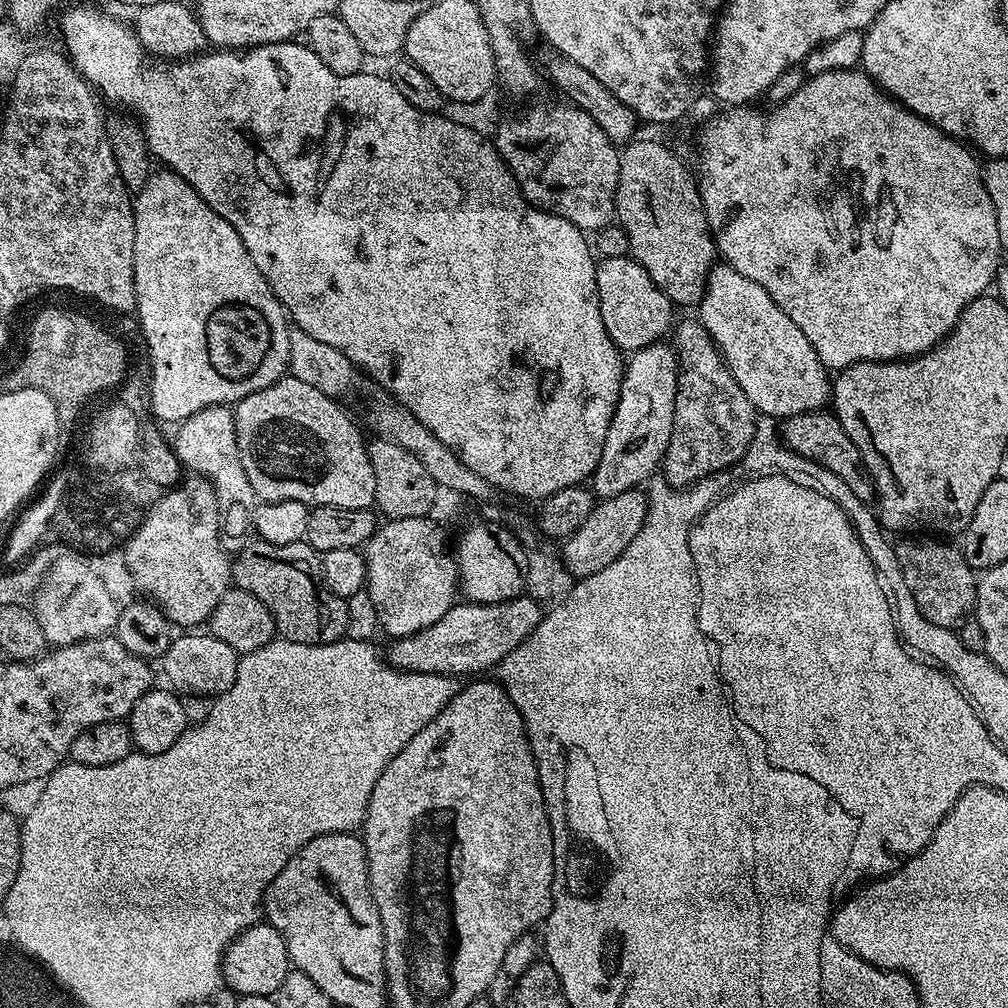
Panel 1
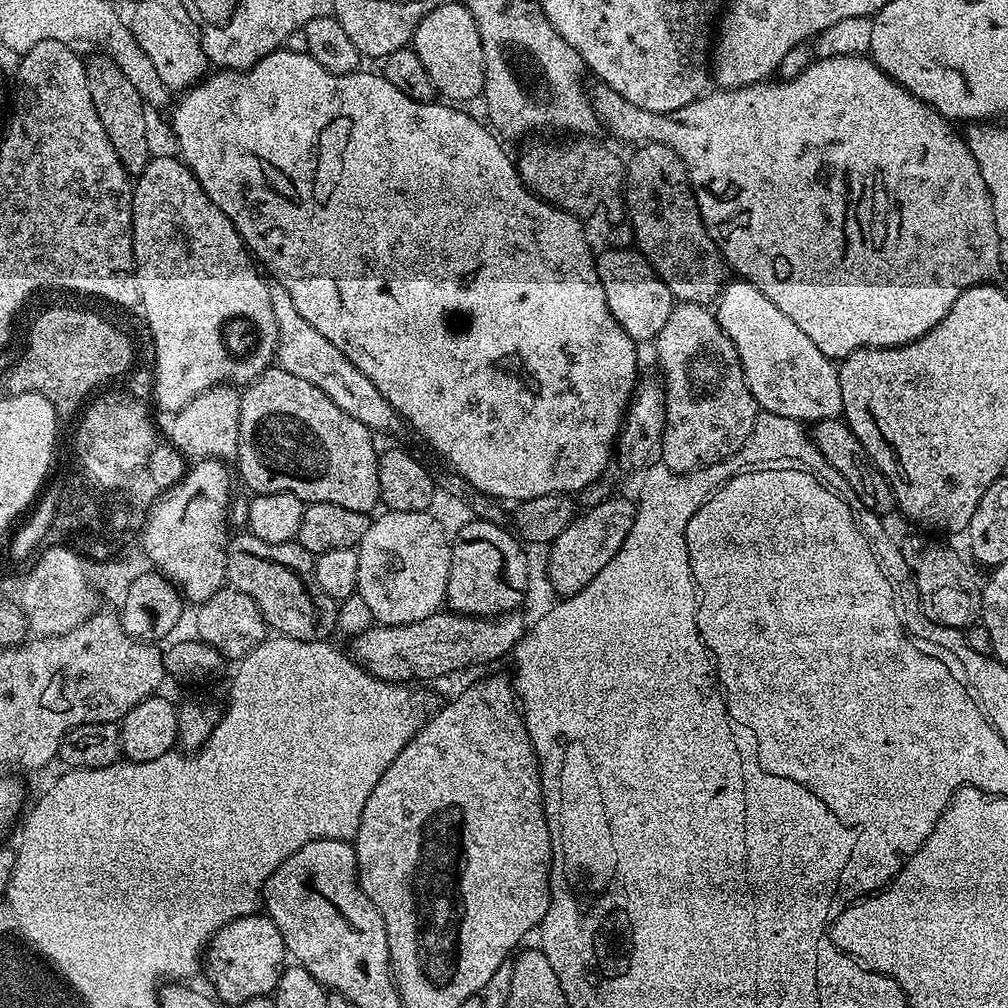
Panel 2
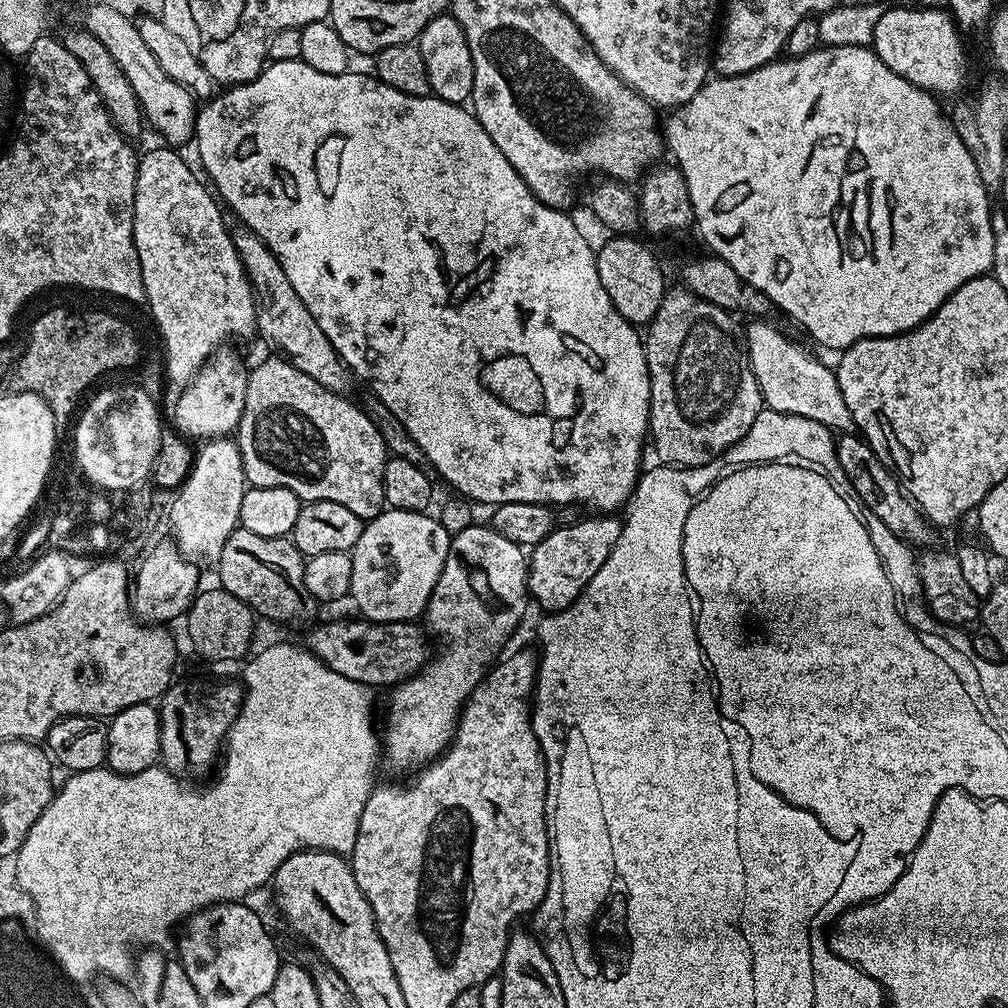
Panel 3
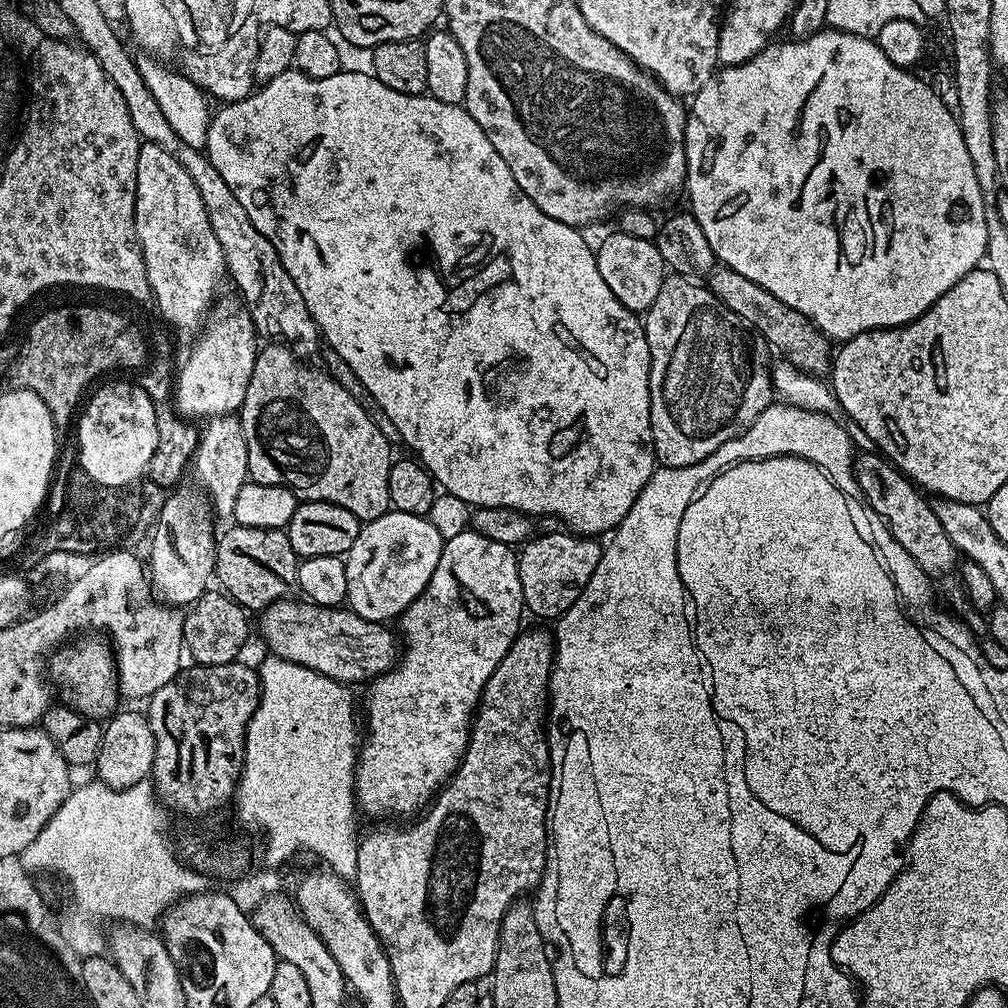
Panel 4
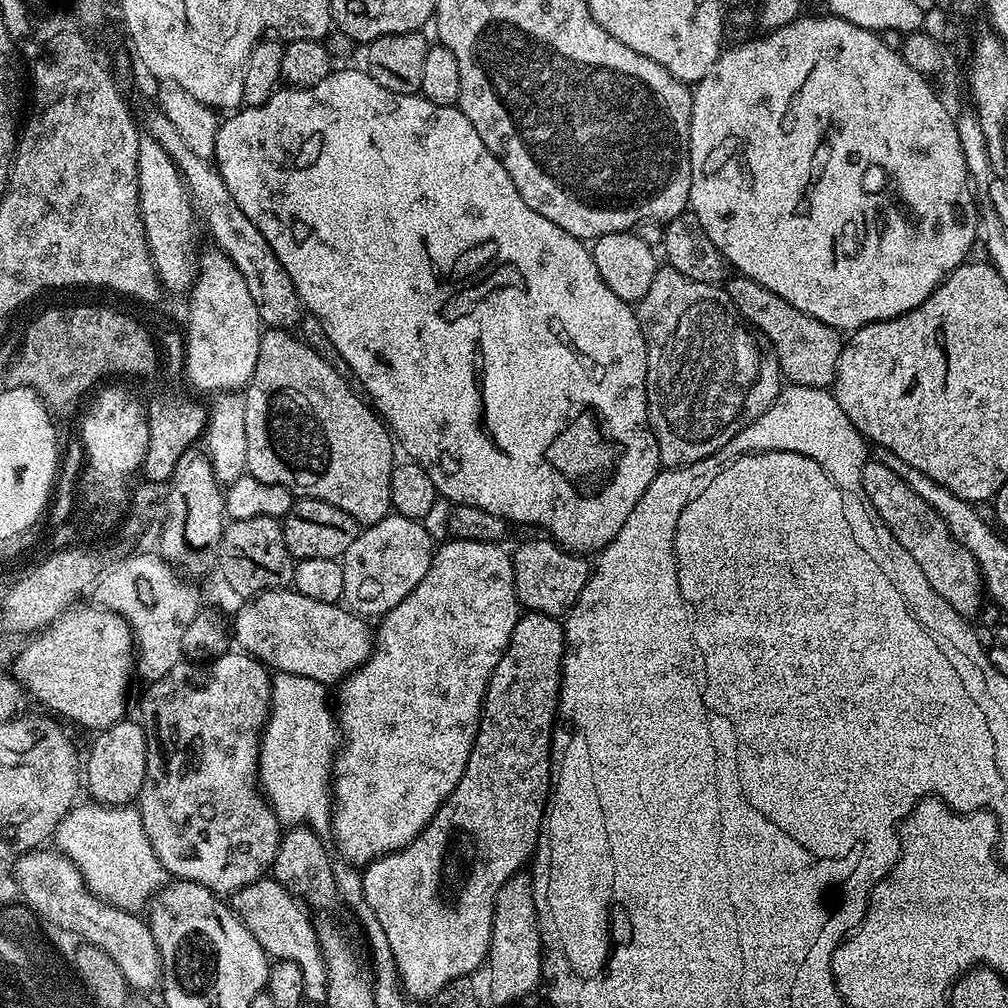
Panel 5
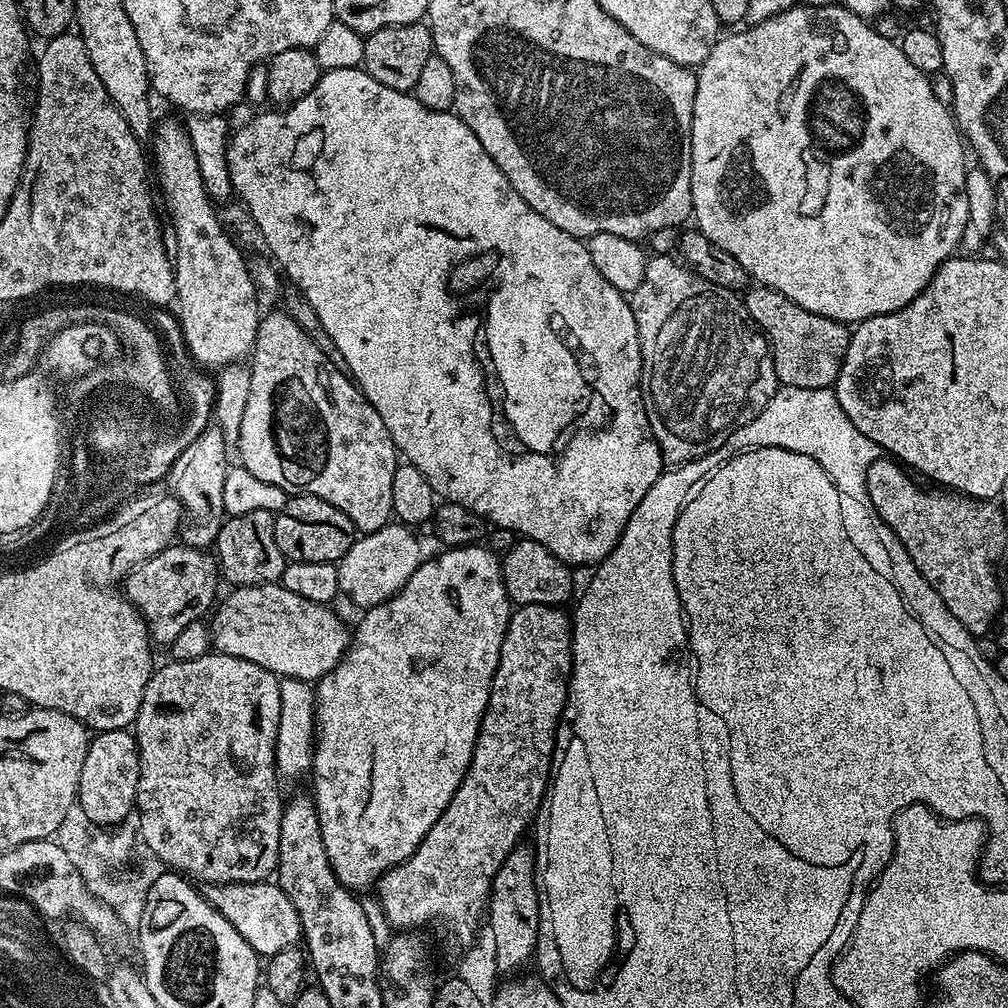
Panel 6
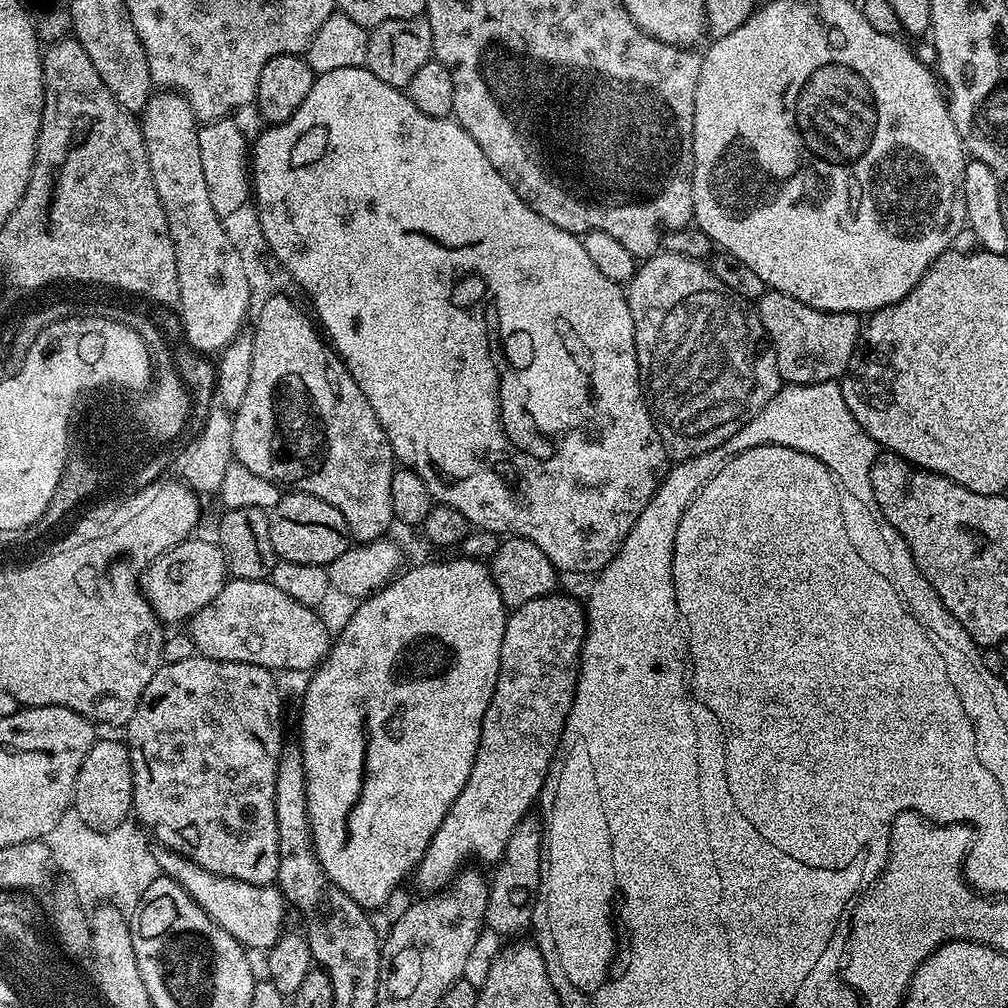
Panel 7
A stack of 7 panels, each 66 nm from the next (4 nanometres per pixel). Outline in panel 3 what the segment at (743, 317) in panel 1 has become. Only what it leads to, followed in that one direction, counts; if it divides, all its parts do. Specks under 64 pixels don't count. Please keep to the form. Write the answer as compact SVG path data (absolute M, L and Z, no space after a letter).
M754 320L750 323L752 324L746 332L746 338L744 337L746 355L765 405L779 413L798 414L799 417L822 422L835 433L855 435L858 429L849 406L842 397L835 371L776 327L766 324L767 321Z

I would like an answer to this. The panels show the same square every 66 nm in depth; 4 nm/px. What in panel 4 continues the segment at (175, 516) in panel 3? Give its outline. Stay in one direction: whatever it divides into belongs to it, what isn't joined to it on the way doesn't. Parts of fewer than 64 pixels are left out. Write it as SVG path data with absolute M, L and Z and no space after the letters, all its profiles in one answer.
M239 415L214 416L200 432L200 445L194 457L194 472L200 479L199 487L206 493L215 515L231 517L234 501L238 498L238 490L249 483L248 451L246 450L246 434L240 425Z

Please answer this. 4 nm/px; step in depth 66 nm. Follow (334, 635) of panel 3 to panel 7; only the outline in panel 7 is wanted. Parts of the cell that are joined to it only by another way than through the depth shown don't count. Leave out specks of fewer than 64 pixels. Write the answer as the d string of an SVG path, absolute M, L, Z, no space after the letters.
M232 578L209 604L192 616L190 635L197 653L206 658L253 664L269 670L293 668L307 673L324 663L334 643L318 613L316 608L294 602L290 594L282 594L271 579Z

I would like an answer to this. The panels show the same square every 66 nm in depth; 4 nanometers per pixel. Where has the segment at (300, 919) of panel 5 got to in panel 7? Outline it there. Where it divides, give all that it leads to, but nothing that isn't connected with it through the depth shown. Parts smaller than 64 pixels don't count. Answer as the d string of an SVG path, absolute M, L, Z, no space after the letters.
M163 846L157 847L154 853L161 873L178 882L178 886L182 886L182 890L186 890L186 894L194 898L197 906L211 920L218 922L218 926L222 926L226 934L230 934L243 944L245 949L267 950L274 946L274 942L278 942L278 938L286 928L284 925L286 901L279 887L272 884L251 884L238 878L219 876Z

